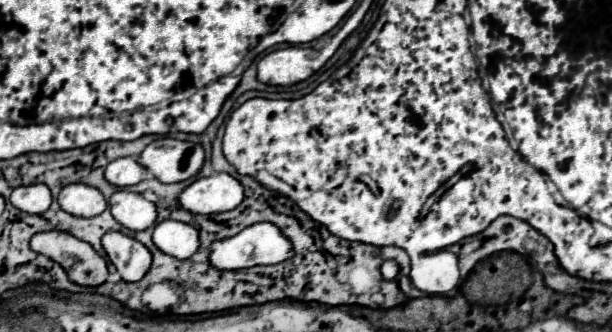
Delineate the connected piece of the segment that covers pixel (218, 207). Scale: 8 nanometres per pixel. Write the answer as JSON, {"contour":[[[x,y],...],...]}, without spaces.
{"contour":[[[226,172],[198,178],[180,194],[180,204],[192,214],[228,212],[234,210],[242,200],[244,186]]]}

